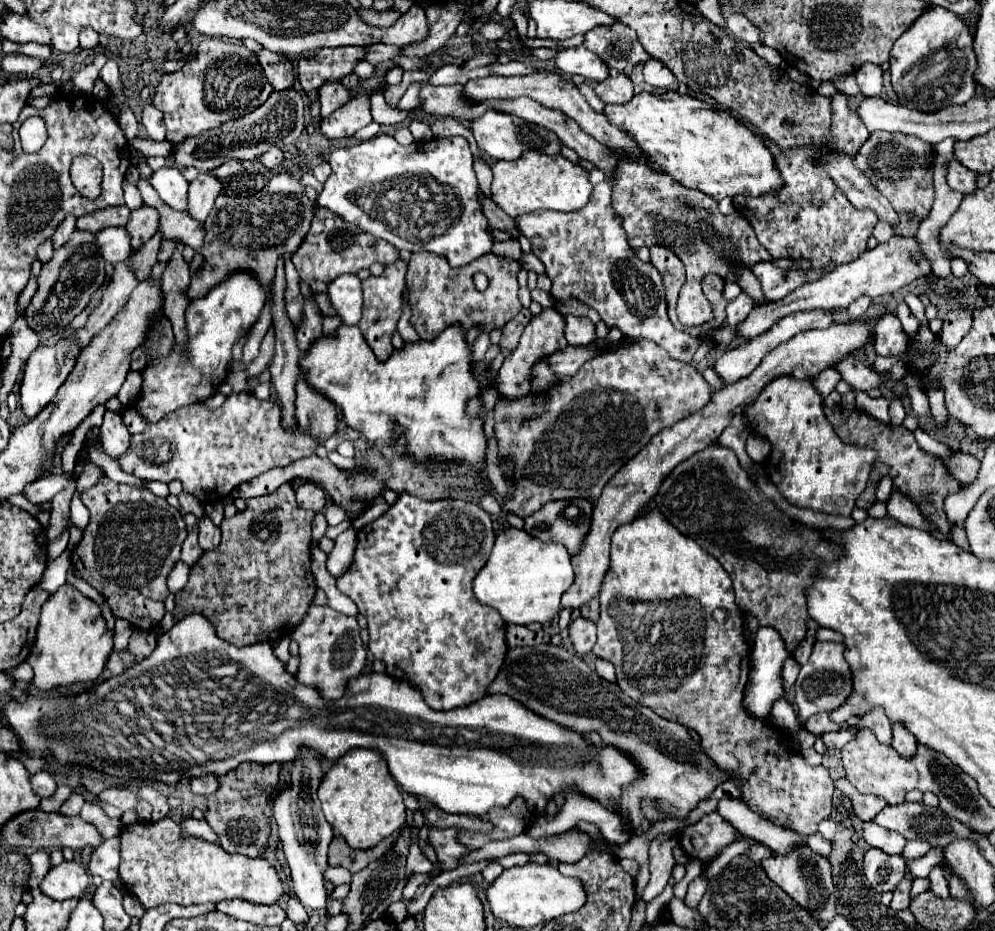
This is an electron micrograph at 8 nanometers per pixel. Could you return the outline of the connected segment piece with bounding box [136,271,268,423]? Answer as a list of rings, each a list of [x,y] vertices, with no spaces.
[[[232,271],[218,283],[218,287],[214,285],[204,297],[190,301],[186,309],[186,327],[190,337],[188,363],[176,361],[176,351],[172,351],[168,359],[150,367],[150,375],[144,375],[142,399],[136,403],[136,407],[150,423],[156,423],[182,405],[204,401],[216,391],[216,387],[226,379],[234,343],[258,321],[260,311],[266,305],[266,297],[268,289],[252,271]]]

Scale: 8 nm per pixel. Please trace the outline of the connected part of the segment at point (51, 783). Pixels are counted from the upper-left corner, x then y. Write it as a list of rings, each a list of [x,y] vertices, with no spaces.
[[[40,771],[32,775],[32,789],[38,797],[52,797],[56,791],[56,781],[48,771]]]

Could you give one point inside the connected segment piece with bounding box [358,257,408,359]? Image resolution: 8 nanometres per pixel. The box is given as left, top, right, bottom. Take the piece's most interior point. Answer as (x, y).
(382, 295)

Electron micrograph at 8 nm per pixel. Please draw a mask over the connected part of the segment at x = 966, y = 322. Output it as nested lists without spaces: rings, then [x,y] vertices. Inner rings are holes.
[[[956,307],[948,311],[940,331],[942,343],[946,343],[946,347],[956,347],[966,335],[966,331],[970,329],[970,323],[972,323],[972,315],[966,307]]]

